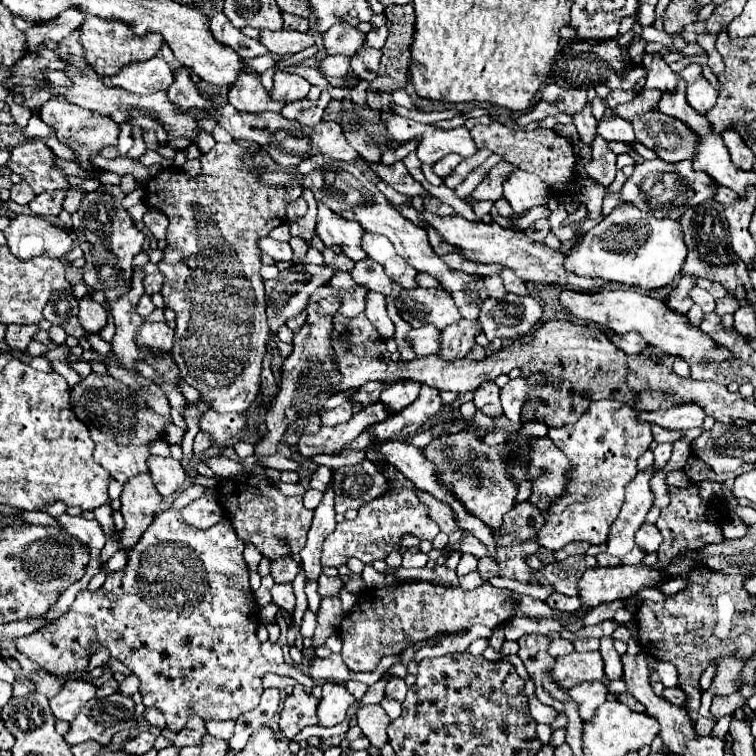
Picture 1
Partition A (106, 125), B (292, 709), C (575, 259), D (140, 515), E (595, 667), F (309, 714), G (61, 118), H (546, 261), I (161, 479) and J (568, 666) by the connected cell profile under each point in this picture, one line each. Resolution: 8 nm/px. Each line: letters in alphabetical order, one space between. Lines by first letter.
A G
B F
C
D
E J
H
I

